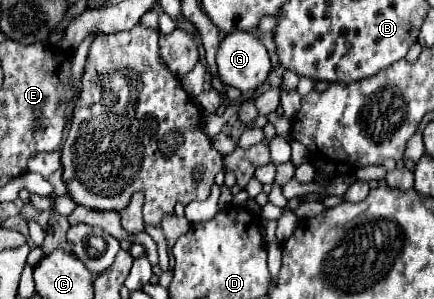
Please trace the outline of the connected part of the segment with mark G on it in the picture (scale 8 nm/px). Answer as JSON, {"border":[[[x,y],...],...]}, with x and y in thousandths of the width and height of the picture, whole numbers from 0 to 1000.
{"border":[[[574,107],[523,114],[500,167],[505,261],[518,288],[551,294],[560,314],[601,288],[624,234],[615,161]]]}

